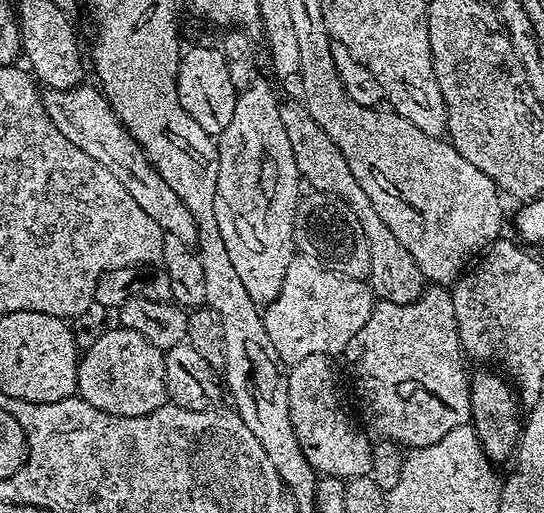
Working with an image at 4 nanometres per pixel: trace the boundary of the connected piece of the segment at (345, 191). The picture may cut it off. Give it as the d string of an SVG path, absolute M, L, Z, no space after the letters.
M299 100L284 101L280 107L282 124L286 127L286 136L290 139L290 151L296 160L296 166L301 178L305 182L312 184L311 188L318 193L331 193L333 197L342 199L350 211L354 211L354 219L362 226L362 235L366 235L366 244L370 247L370 275L368 281L374 290L375 296L382 301L390 303L402 303L409 305L420 300L424 296L426 288L426 278L414 255L398 243L398 235L386 227L382 215L370 203L370 195L362 191L362 183L354 179L354 171L350 171L350 163L342 155L340 148L310 119L308 108Z

